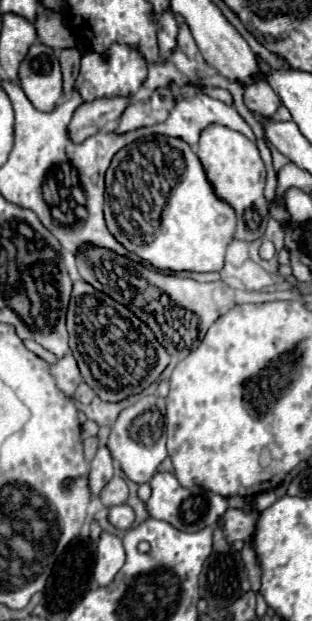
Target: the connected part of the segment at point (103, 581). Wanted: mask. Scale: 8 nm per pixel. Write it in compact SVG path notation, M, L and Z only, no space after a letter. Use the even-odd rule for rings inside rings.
M102 533L98 541L98 559L94 569L94 579L100 587L106 587L114 581L116 573L124 565L124 547L116 535Z

